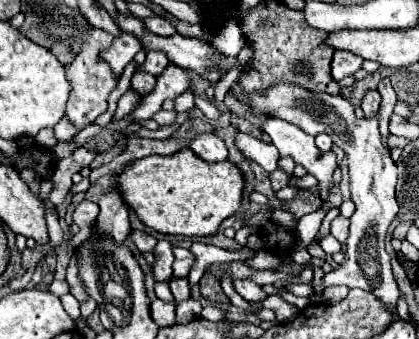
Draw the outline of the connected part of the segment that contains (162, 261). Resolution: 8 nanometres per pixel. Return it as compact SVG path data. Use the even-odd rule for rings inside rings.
M159 240L155 250L155 262L153 262L153 274L155 274L155 280L169 280L171 278L171 266L173 266L173 244L169 240Z

